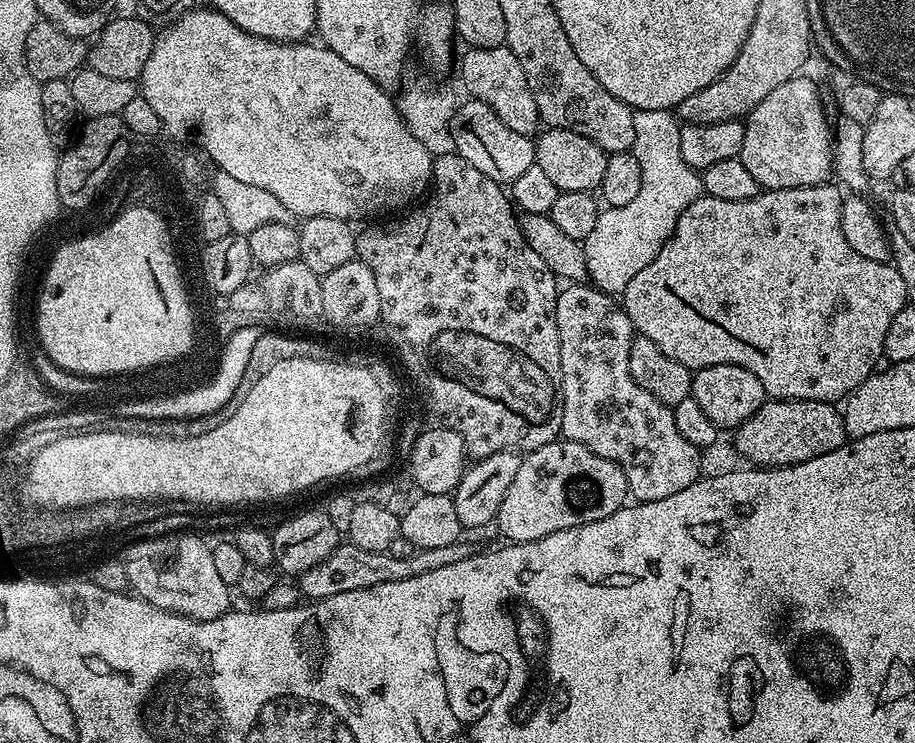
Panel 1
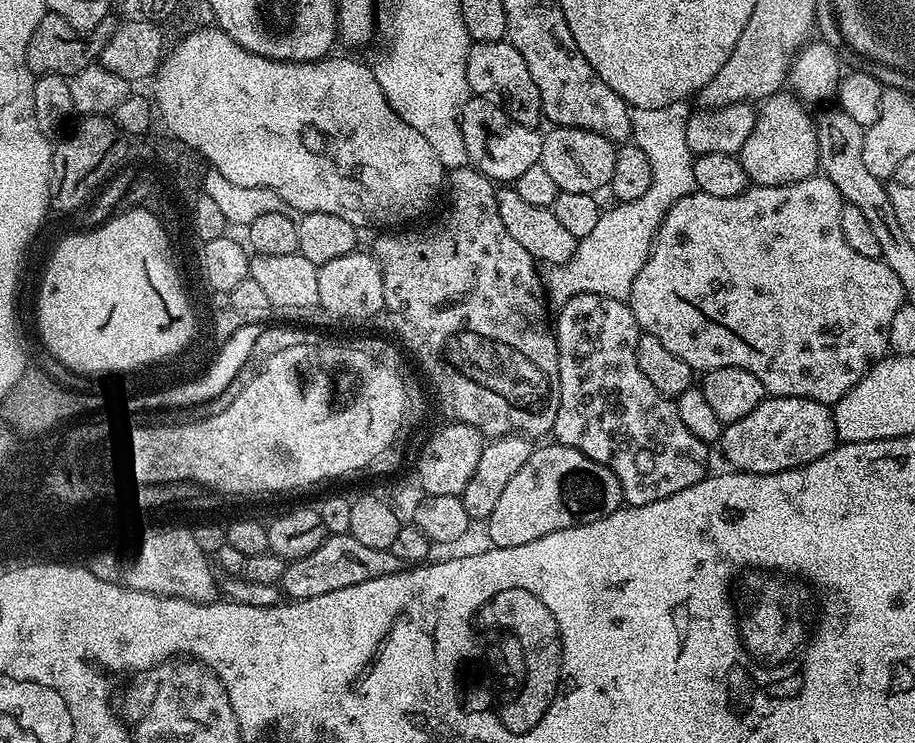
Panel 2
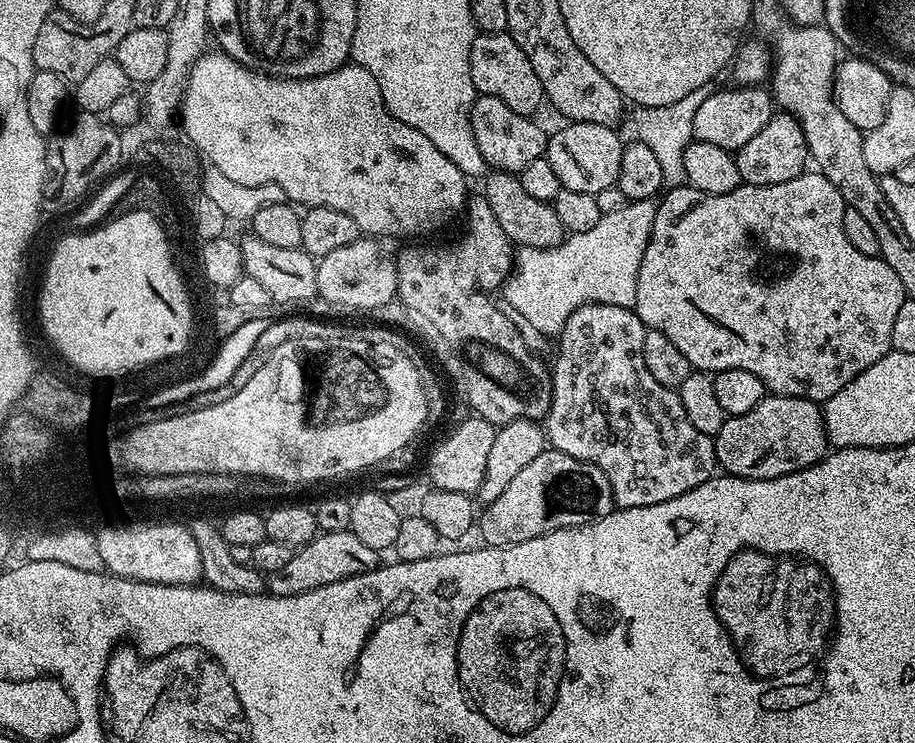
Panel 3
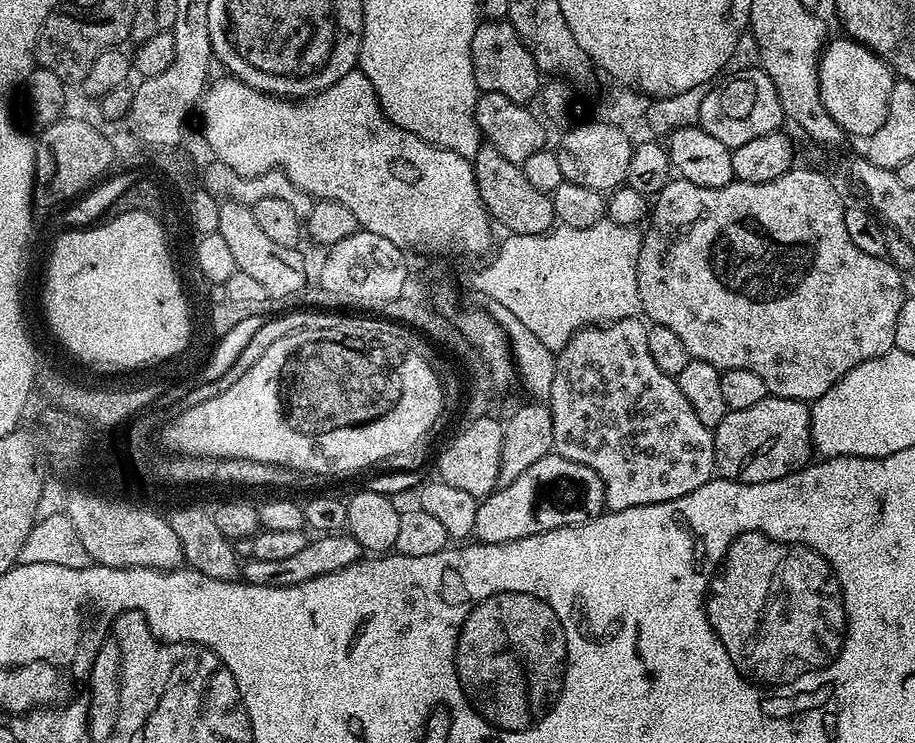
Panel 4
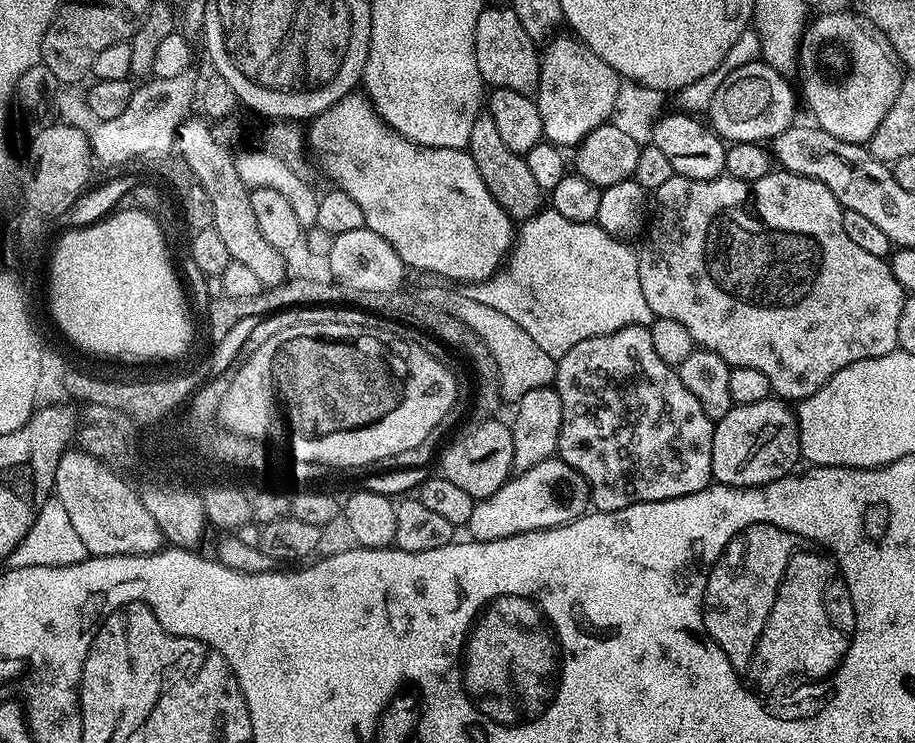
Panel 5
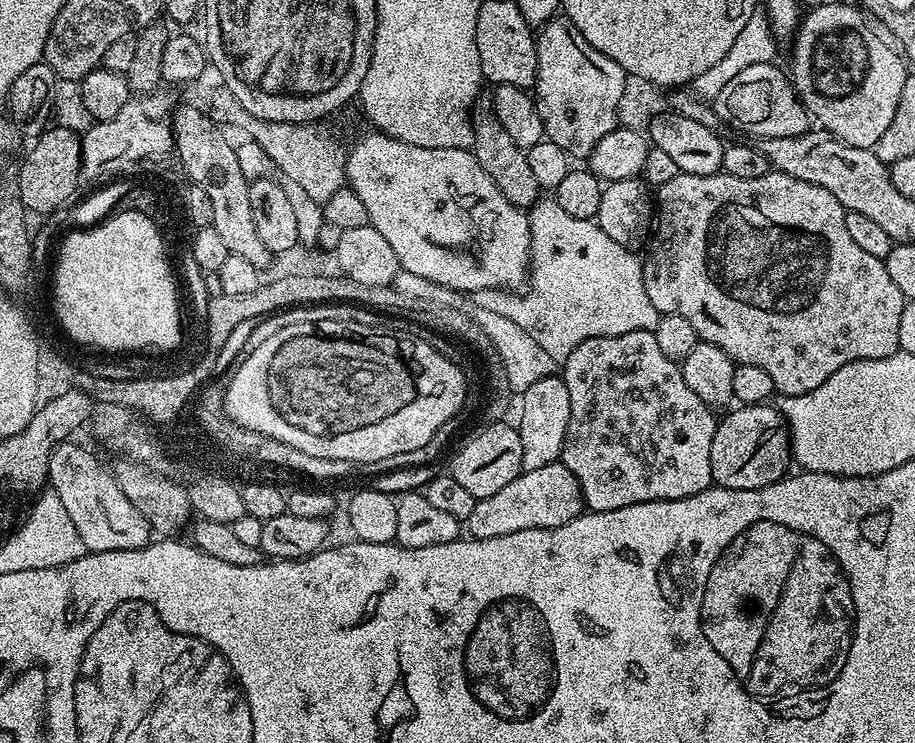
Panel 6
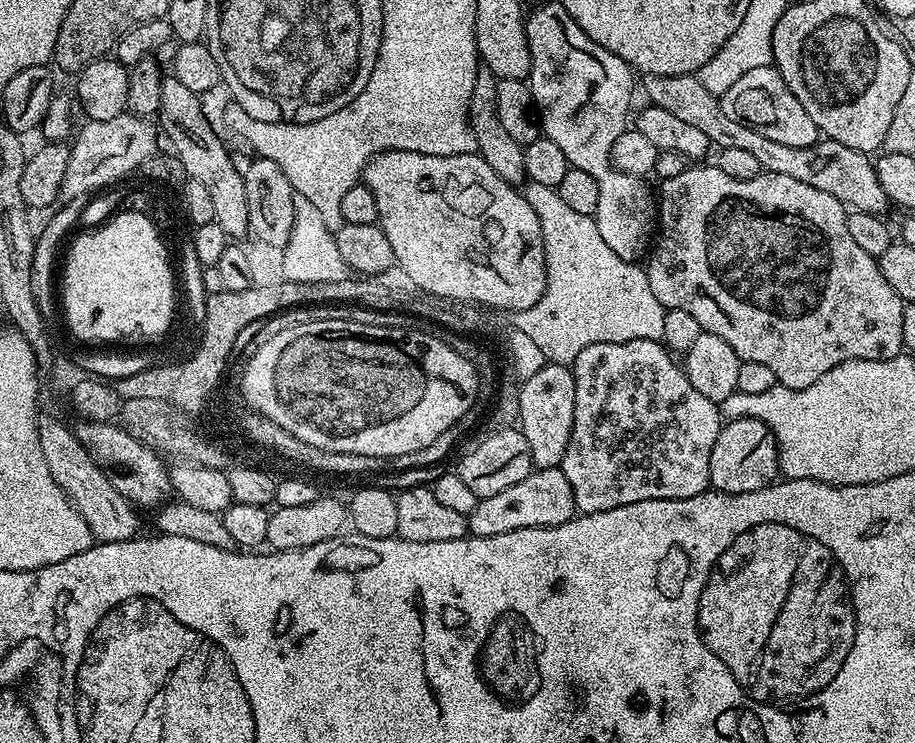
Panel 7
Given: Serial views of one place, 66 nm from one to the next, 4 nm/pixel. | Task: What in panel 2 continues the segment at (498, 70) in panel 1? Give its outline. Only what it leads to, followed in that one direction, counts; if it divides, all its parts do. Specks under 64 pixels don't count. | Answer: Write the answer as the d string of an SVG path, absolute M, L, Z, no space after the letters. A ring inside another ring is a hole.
M507 39L473 43L466 58L466 78L469 89L475 95L495 98L506 110L506 114L514 118L514 122L533 126L541 123L542 98L538 94L538 86L534 86L534 78L530 78L526 58L522 58L519 50L513 44L509 44Z

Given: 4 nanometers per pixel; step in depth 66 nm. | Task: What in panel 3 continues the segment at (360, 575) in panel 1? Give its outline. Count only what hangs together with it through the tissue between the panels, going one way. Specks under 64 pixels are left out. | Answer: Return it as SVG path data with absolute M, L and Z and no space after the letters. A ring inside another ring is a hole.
M352 531L320 532L311 541L299 545L293 551L290 562L279 570L267 573L266 588L274 596L293 596L318 586L330 586L330 582L342 582L342 578L354 578L354 574L366 574L381 563L381 553L366 546Z

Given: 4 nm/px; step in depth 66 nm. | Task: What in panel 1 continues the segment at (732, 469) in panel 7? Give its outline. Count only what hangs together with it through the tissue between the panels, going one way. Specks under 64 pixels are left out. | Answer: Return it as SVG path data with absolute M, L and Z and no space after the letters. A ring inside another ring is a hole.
M765 399L762 407L746 422L735 429L736 452L741 461L762 468L789 468L792 464L810 462L810 458L818 458L822 454L830 454L830 450L838 450L849 439L844 425L841 409L827 400L774 400Z

